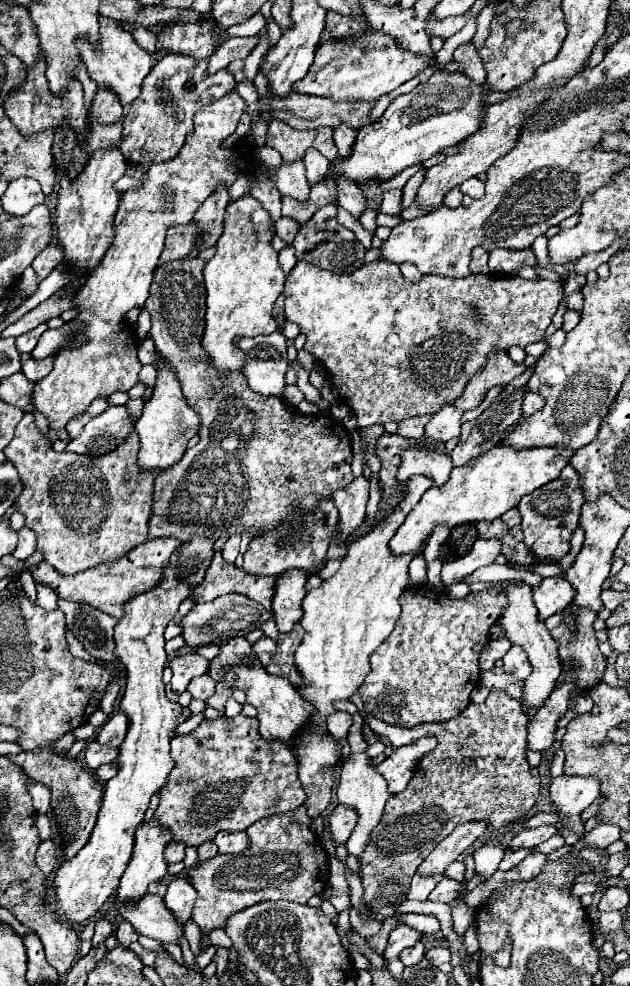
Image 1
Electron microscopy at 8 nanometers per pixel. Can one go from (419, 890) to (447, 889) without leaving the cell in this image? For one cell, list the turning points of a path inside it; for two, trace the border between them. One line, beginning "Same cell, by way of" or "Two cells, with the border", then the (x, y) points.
Two cells, with the border (427, 900), (434, 887), (437, 887), (438, 883), (445, 877)

